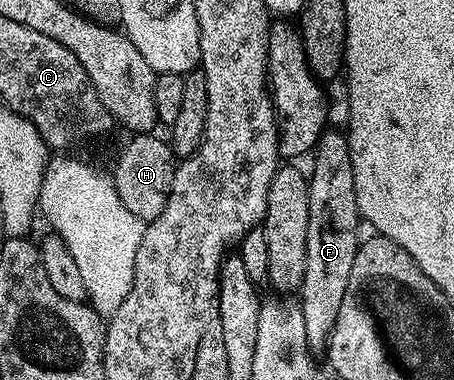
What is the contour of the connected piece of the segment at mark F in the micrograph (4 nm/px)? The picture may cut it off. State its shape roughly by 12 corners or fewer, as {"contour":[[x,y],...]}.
{"contour":[[320,133],[298,303],[323,349],[362,224],[348,137]]}

